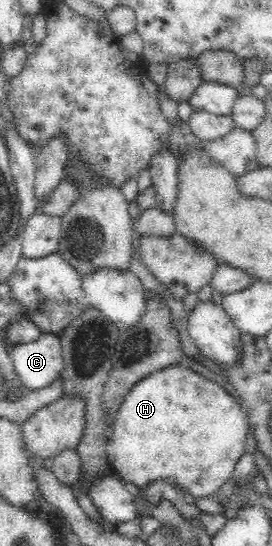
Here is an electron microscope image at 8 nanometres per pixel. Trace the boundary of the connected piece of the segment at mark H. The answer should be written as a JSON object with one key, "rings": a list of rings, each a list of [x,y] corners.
{"rings":[[[184,363],[170,365],[162,370],[156,370],[156,372],[148,374],[146,378],[142,378],[142,380],[136,382],[136,384],[132,386],[132,390],[129,390],[128,394],[124,396],[124,402],[122,406],[120,406],[120,410],[118,410],[116,420],[114,420],[112,426],[111,444],[106,446],[107,452],[110,454],[110,471],[117,475],[118,478],[136,485],[142,492],[155,480],[170,480],[170,482],[174,482],[174,486],[178,488],[181,493],[184,493],[184,495],[188,497],[214,497],[216,492],[232,478],[234,466],[238,464],[238,460],[240,460],[240,457],[245,453],[248,425],[244,408],[224,387],[196,373],[196,371],[192,371],[192,369]]]}

